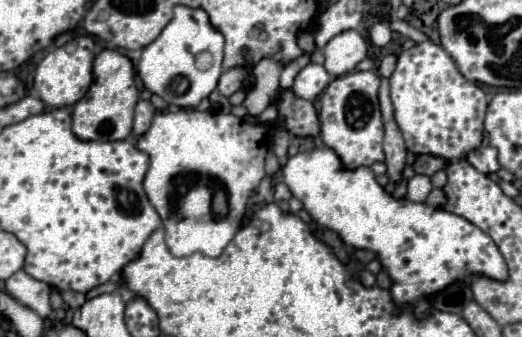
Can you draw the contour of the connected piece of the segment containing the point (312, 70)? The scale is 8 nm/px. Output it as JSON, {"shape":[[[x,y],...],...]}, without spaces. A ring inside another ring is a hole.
{"shape":[[[308,63],[308,65],[302,67],[300,73],[296,75],[292,93],[294,93],[296,97],[304,97],[304,99],[308,99],[308,101],[314,101],[314,99],[324,91],[324,87],[328,85],[330,79],[332,79],[332,77],[330,77],[330,73],[324,69],[324,65]]]}

